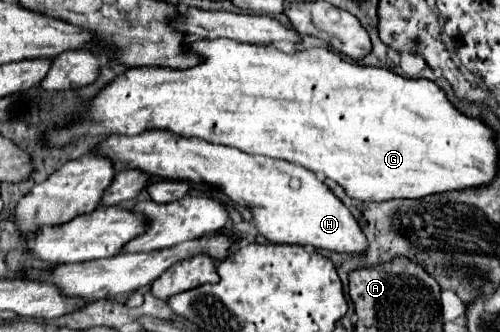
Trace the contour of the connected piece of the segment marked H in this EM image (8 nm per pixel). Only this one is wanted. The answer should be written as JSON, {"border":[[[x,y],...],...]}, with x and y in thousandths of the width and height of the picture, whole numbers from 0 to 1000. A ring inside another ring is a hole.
{"border":[[[296,392],[276,410],[220,410],[196,452],[224,476],[232,518],[280,506],[300,530],[336,542],[412,548],[440,566],[464,608],[500,633],[512,687],[540,729],[604,735],[668,759],[728,759],[732,717],[700,633],[640,548],[628,518],[536,470],[492,464],[476,446],[396,416],[360,416],[332,392]]]}

